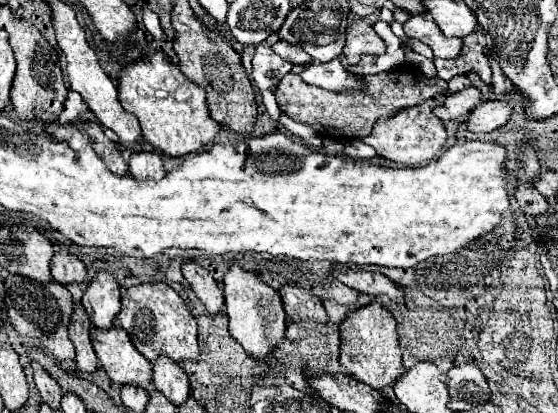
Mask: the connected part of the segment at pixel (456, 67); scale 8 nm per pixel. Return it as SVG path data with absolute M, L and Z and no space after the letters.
M470 32L470 36L464 36L462 40L464 40L462 58L448 60L435 58L436 74L444 80L444 78L452 78L456 74L476 72L484 84L492 86L492 68L488 62L486 46L482 42L482 32Z

